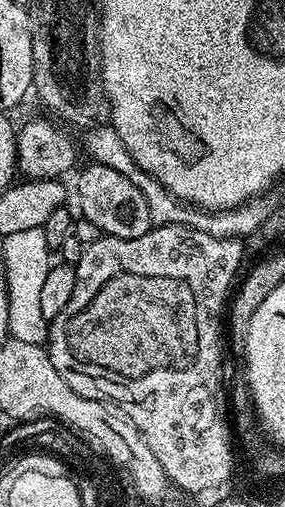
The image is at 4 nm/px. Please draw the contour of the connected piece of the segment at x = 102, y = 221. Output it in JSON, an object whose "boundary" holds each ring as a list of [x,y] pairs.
{"boundary":[[[94,162],[88,165],[77,178],[77,204],[82,219],[97,226],[102,235],[111,237],[141,238],[149,232],[153,225],[141,190],[112,167]]]}

